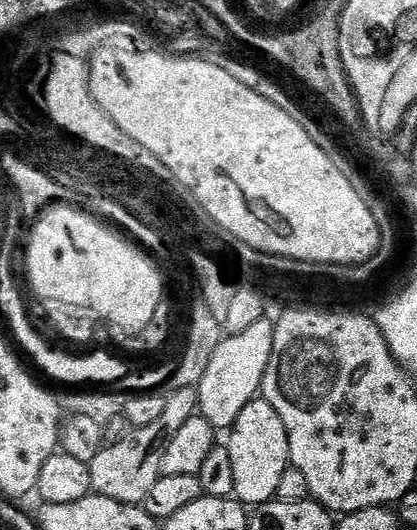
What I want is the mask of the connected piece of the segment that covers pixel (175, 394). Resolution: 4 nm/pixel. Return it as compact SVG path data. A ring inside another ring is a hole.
M184 388L171 391L166 396L164 412L156 422L143 428L127 431L127 436L122 436L118 441L107 443L92 458L90 463L90 486L95 496L112 498L121 504L141 505L145 501L148 490L156 483L156 478L162 475L160 458L164 458L164 446L198 412L198 389Z

